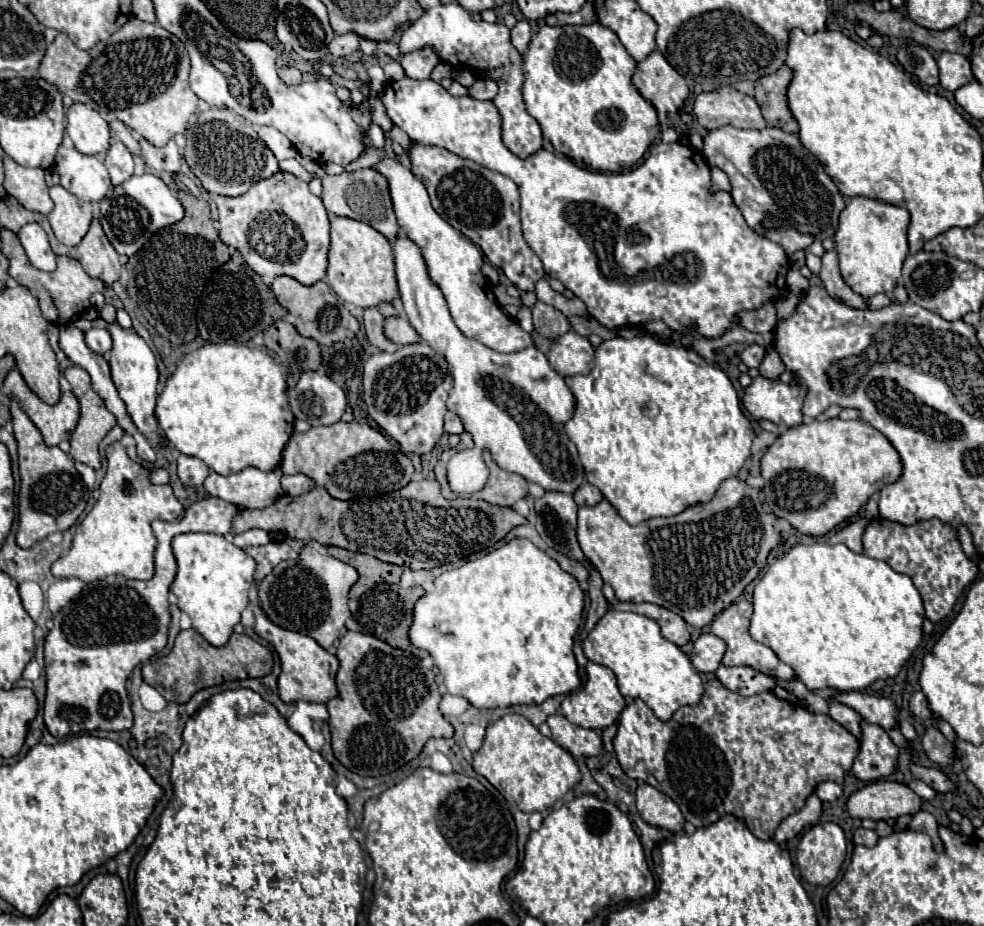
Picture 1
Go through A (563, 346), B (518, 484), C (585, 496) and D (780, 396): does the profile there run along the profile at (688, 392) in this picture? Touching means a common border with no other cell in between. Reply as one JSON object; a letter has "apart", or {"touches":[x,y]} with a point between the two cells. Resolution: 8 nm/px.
{"A":{"touches":[590,371]},"B":"apart","C":{"touches":[597,487]},"D":{"touches":[742,406]}}

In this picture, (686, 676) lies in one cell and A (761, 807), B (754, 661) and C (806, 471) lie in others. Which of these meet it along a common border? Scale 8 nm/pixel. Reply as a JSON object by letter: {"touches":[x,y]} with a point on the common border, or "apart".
{"A":{"touches":[676,711]},"B":"apart","C":"apart"}

